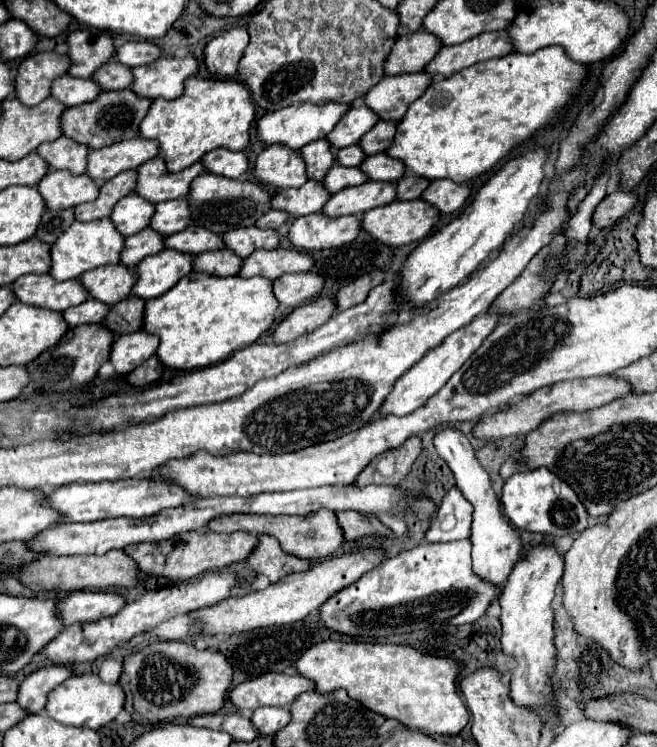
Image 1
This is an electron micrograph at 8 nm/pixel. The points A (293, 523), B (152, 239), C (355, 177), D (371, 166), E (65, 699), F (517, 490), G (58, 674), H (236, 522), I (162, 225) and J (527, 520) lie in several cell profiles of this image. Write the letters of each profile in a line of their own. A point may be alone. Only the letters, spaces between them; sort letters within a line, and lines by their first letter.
A H
B
C
D
E
F J
G
I

